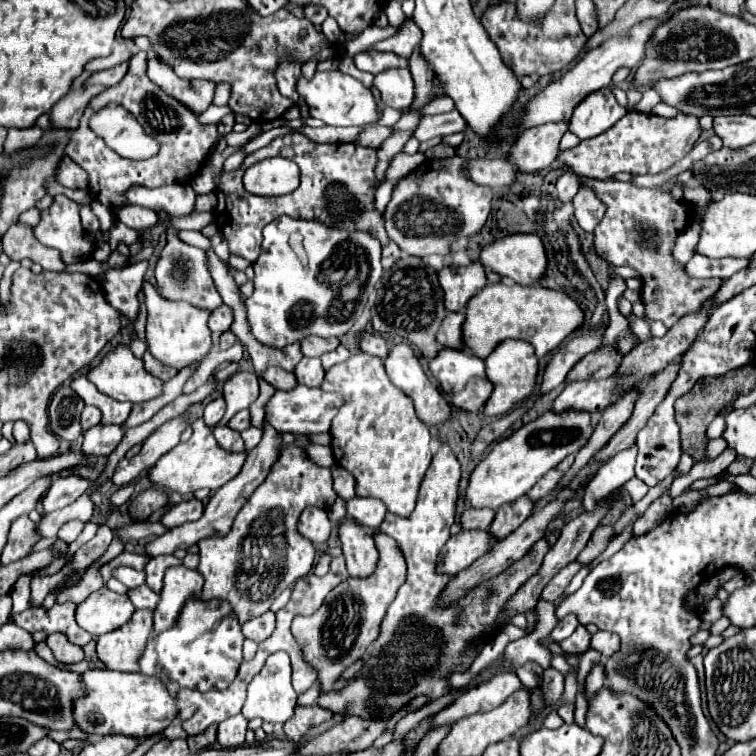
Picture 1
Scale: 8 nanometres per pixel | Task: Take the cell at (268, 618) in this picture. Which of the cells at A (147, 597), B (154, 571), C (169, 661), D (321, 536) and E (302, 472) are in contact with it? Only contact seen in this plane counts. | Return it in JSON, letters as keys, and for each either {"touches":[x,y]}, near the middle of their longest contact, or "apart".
{"A":"apart","B":"apart","C":{"touches":[243,632]},"D":"apart","E":{"touches":[256,616]}}

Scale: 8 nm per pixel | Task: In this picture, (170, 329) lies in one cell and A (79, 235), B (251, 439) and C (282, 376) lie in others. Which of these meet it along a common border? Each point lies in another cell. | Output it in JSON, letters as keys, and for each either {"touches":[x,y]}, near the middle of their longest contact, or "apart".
{"A":"apart","B":"apart","C":"apart"}

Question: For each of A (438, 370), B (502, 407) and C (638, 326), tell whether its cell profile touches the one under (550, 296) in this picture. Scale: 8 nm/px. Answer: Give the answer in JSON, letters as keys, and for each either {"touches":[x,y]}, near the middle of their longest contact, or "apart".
{"A":{"touches":[474,354]},"B":{"touches":[516,339]},"C":"apart"}

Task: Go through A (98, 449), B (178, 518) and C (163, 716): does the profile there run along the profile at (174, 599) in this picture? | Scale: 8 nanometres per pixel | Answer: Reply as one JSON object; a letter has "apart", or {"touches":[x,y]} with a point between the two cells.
{"A":"apart","B":"apart","C":"apart"}

